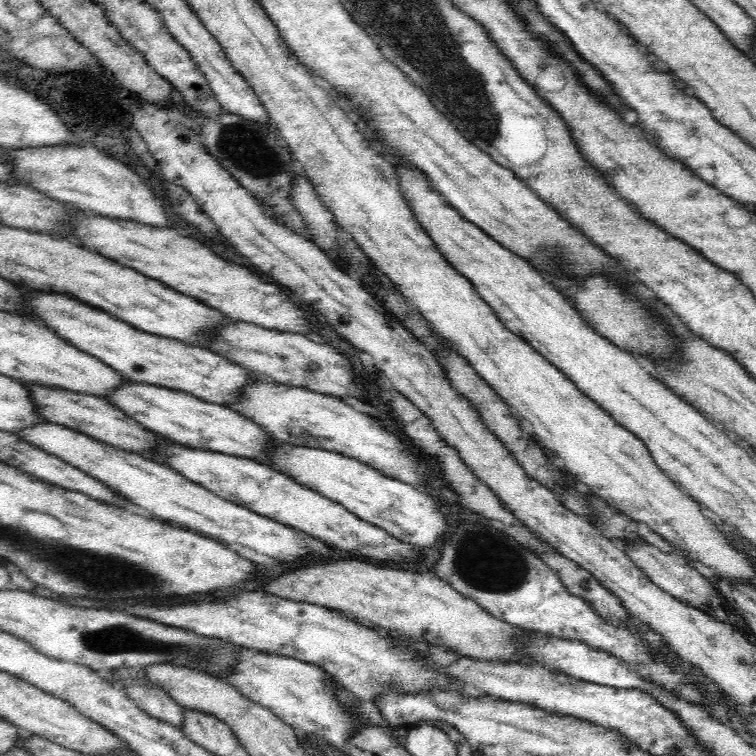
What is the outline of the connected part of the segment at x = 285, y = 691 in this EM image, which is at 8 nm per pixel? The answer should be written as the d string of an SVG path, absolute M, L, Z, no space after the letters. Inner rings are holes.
M236 646L238 662L234 670L222 678L235 687L240 695L251 702L269 708L282 722L293 728L296 735L315 736L325 744L344 750L346 742L352 740L360 728L383 728L391 734L394 742L406 746L408 729L394 727L386 720L380 709L371 701L356 700L351 705L344 705L339 698L341 684L334 680L322 667L300 662L295 658L286 658L278 654L264 654L255 650L246 650Z

